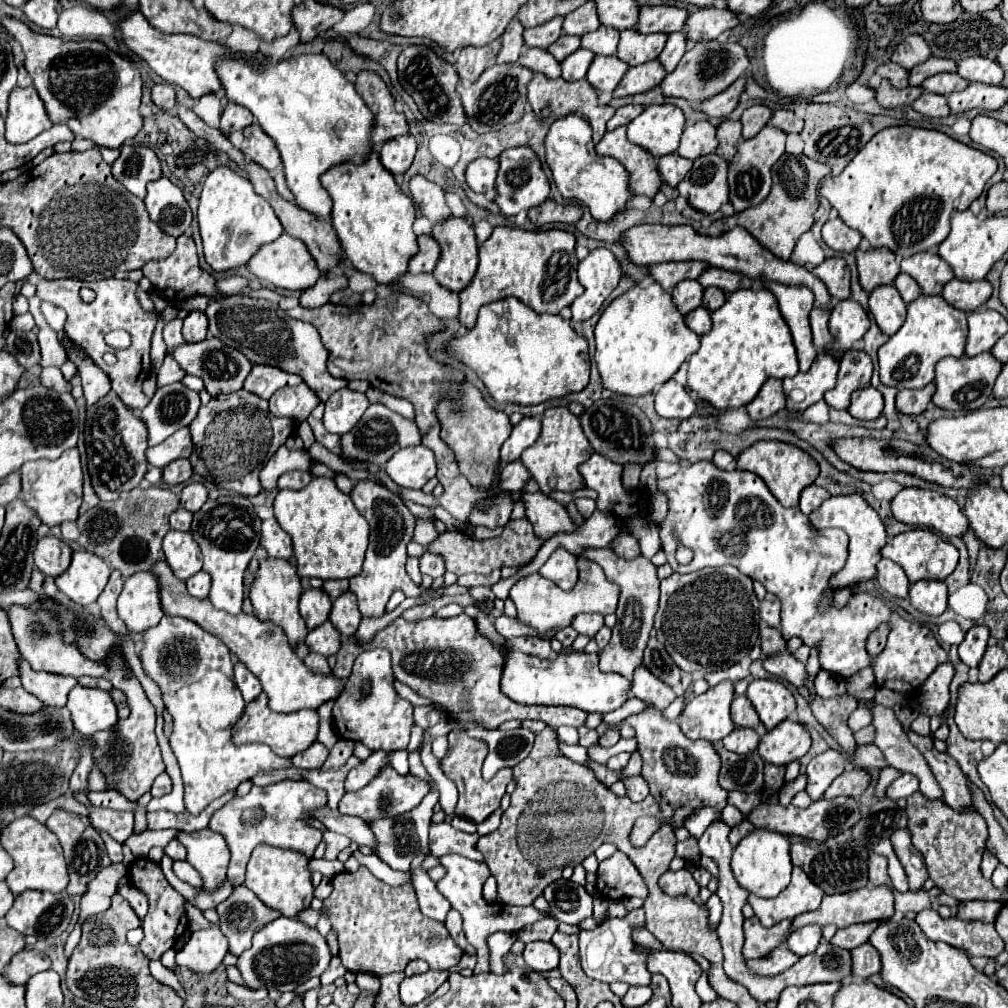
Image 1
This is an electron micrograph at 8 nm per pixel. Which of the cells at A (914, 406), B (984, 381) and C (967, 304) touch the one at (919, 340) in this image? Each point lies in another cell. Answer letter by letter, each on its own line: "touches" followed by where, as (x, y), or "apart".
A: touches (916, 389)
B: touches (940, 360)
C: touches (951, 305)

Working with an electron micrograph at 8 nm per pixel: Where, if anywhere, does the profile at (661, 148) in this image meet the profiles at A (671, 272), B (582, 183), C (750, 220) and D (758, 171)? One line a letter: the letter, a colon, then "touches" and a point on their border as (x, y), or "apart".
A: apart
B: apart
C: apart
D: apart

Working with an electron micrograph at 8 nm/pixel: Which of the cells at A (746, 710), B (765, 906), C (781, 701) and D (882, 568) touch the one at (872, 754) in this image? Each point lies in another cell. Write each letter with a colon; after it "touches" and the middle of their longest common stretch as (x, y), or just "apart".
A: apart
B: apart
C: apart
D: apart

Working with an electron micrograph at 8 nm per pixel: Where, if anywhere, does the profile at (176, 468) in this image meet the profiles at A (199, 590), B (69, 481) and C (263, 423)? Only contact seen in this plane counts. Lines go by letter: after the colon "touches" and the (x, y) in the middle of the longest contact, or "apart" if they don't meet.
A: apart
B: apart
C: touches (191, 467)

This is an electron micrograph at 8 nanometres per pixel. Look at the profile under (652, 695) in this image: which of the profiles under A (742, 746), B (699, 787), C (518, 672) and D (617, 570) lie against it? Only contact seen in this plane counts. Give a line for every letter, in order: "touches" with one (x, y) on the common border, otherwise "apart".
A: apart
B: touches (655, 708)
C: touches (631, 688)
D: touches (635, 671)

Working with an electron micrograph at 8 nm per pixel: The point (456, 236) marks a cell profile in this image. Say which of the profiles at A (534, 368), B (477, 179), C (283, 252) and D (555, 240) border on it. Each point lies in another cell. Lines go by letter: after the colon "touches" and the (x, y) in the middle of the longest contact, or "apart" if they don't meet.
A: apart
B: apart
C: apart
D: touches (475, 271)

